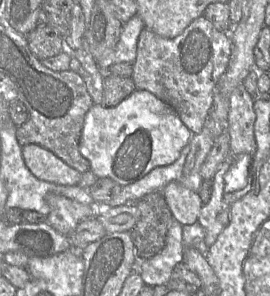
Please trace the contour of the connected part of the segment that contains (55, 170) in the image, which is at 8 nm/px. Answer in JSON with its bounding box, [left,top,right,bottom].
[22,144,82,186]

